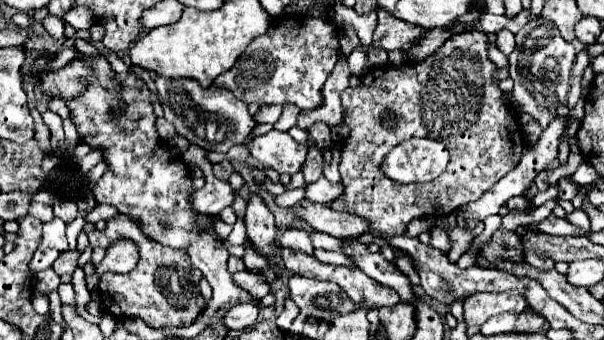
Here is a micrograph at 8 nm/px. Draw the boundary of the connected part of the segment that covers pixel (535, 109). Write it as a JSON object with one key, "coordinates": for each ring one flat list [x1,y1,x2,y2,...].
{"coordinates":[[534,18,526,26,522,26,516,34,516,50,510,54,510,76,514,78,514,104,520,112,528,112,534,120,546,128,552,120,556,120,556,110,564,106,568,90,570,90,570,70,576,60,574,44,566,42,560,36,560,30,542,20]]}

